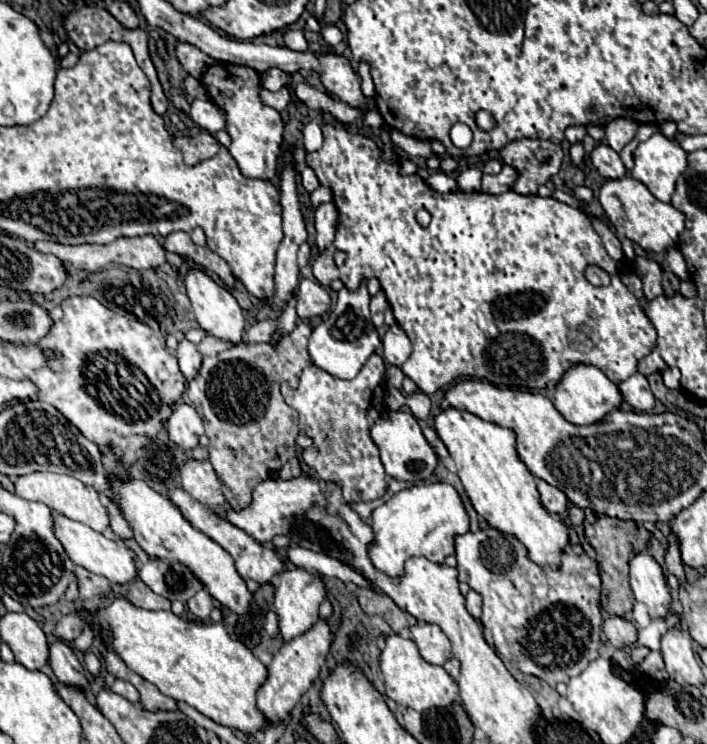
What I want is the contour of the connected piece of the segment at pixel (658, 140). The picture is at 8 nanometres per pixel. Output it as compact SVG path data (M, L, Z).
M654 133L636 147L632 177L642 181L656 199L670 203L676 181L688 165L686 155L678 143L666 139L662 133Z

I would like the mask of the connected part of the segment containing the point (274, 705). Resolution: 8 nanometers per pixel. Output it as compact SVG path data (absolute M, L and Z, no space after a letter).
M318 621L308 633L284 643L274 653L272 663L268 665L268 677L256 693L256 705L262 711L266 725L278 723L290 715L294 705L300 701L300 697L308 691L308 687L320 675L320 669L330 651L330 641L332 641L332 635L330 635L328 621Z

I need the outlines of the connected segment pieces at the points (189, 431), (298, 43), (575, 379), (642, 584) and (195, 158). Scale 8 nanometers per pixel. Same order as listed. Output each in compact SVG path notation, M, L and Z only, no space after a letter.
M182 403L172 411L166 431L168 431L168 437L172 443L190 451L190 449L198 447L198 437L204 433L204 425L202 425L202 419L198 417L196 409L190 407L188 403Z
M286 31L284 41L286 41L286 47L292 51L302 51L302 53L308 51L308 43L306 43L302 31Z
M576 365L566 371L562 381L556 385L556 395L554 395L554 405L556 409L564 415L566 421L574 425L592 425L604 419L610 411L618 409L622 405L624 397L618 389L616 383L612 383L600 369L592 365Z
M640 553L640 555L632 557L632 561L630 561L630 587L634 591L636 601L640 601L648 607L648 613L652 619L662 619L670 611L670 603L672 603L670 587L666 585L666 577L662 573L662 567L654 561L652 555Z
M200 131L194 137L172 137L172 141L188 165L196 165L204 159L210 159L220 149L220 143L208 131Z

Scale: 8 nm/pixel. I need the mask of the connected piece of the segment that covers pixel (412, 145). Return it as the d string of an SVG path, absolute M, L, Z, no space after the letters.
M384 125L382 131L388 131L392 143L398 145L400 149L404 149L404 153L408 153L410 157L432 157L434 155L428 141L420 141L420 139L414 139L414 137L406 137L404 133L400 133L396 129L388 129L388 125Z

